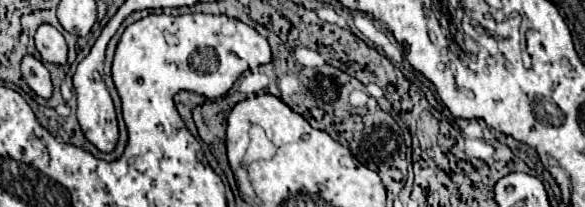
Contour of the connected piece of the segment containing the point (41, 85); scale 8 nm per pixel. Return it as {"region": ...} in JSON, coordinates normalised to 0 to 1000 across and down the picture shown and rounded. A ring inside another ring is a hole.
{"region":[[[43,271],[36,300],[36,348],[39,377],[46,396],[46,415],[70,473],[87,473],[91,454],[91,406],[87,406],[87,367],[84,338],[74,319],[70,290],[63,290],[60,271]]]}

